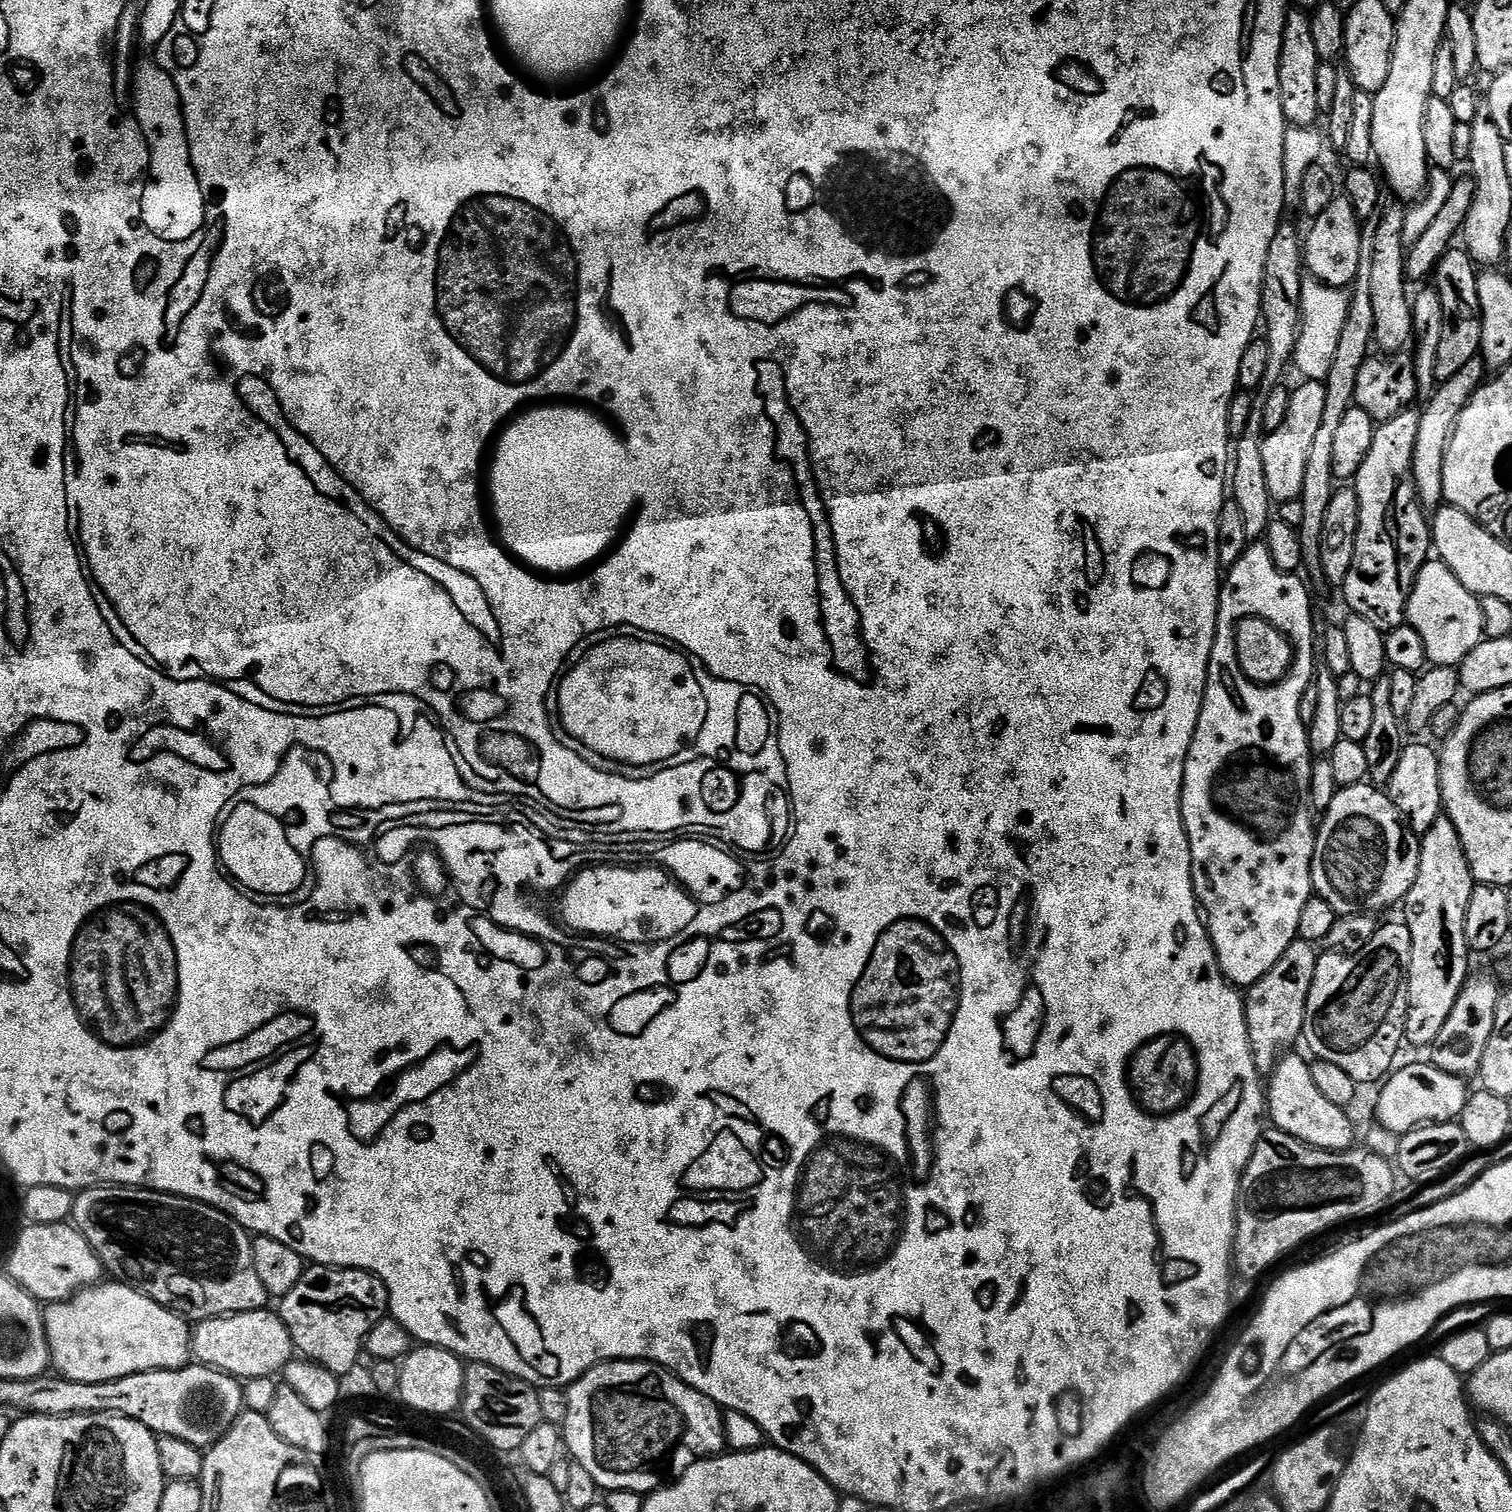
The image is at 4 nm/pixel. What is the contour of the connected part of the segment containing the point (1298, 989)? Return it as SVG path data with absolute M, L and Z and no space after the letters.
M1297 938L1293 944L1274 962L1274 970L1266 974L1251 988L1247 989L1244 1000L1244 1015L1247 1017L1253 1037L1260 1036L1264 1042L1270 1041L1274 1034L1296 1036L1304 1024L1308 1012L1308 995L1316 980L1316 952L1307 940Z

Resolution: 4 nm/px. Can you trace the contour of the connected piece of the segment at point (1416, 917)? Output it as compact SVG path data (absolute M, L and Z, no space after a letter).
M1442 814L1420 837L1420 865L1418 878L1414 878L1414 886L1410 886L1408 895L1402 901L1404 908L1403 923L1407 924L1412 939L1412 957L1408 967L1408 1013L1404 1023L1404 1038L1416 1048L1435 1045L1442 1026L1450 1018L1450 1010L1454 1010L1454 1002L1458 1002L1460 991L1464 989L1470 975L1468 956L1470 949L1466 942L1466 906L1470 902L1470 894L1474 887L1474 868L1470 863L1469 853L1464 851L1464 843L1460 840L1454 822L1447 814Z

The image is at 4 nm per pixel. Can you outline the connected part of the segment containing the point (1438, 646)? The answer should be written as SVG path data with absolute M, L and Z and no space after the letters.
M1439 558L1429 559L1428 563L1422 566L1418 578L1412 581L1412 593L1408 595L1406 622L1414 630L1418 630L1418 635L1426 646L1428 664L1433 668L1456 668L1466 658L1466 654L1470 654L1470 650L1474 650L1474 646L1478 646L1486 638L1482 626L1480 597L1466 590L1466 586L1458 582L1456 575Z

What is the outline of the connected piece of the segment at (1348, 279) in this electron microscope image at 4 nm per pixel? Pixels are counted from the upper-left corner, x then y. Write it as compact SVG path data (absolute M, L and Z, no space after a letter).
M1340 194L1322 214L1318 214L1308 228L1308 236L1302 240L1302 264L1311 279L1321 284L1329 284L1331 288L1347 289L1352 286L1358 274L1359 255L1362 238L1360 237L1362 222L1354 214L1352 203L1347 196Z

